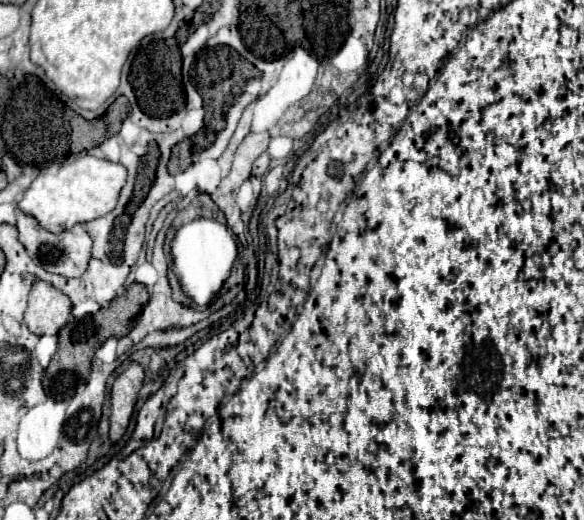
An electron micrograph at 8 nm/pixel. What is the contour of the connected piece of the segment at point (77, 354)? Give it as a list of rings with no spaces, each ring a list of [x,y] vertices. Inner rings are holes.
[[[135,283],[133,287],[129,287],[121,297],[115,297],[109,307],[99,309],[95,315],[77,319],[77,321],[69,321],[61,331],[59,331],[59,347],[57,353],[53,355],[49,367],[45,369],[45,377],[43,377],[43,389],[49,397],[61,401],[67,399],[75,393],[77,383],[85,381],[91,369],[91,359],[95,355],[95,351],[103,345],[105,339],[109,337],[123,337],[129,333],[129,321],[133,325],[133,319],[137,317],[137,313],[143,309],[143,305],[149,301],[149,293],[145,289],[145,285]]]

